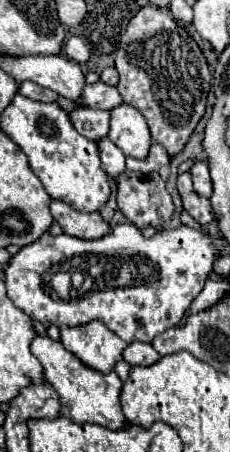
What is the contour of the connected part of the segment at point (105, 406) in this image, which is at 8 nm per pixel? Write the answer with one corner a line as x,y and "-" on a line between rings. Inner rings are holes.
36,334
30,344
30,350
44,368
44,380
60,396
60,404
62,404
60,414
62,416
70,418
72,422
92,422
92,424
100,424
110,430
118,430
118,428
126,426
126,416
122,414
120,400
118,400
122,380
116,376
116,372
104,374
104,372
98,372
98,370
86,366
70,350
66,350
60,340
52,340
48,336

